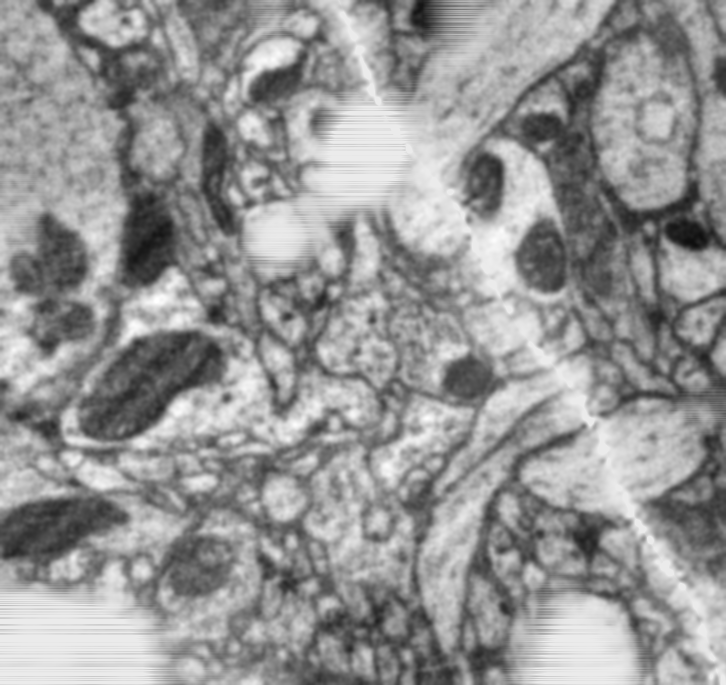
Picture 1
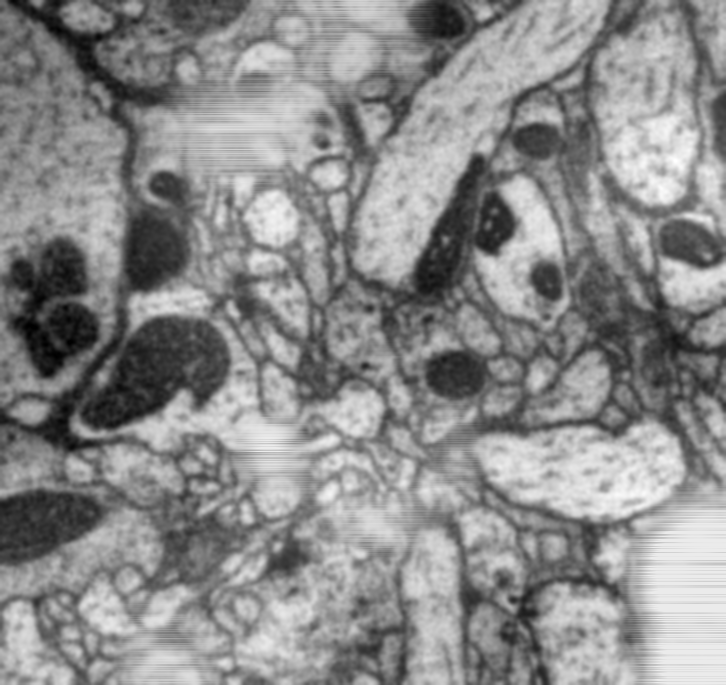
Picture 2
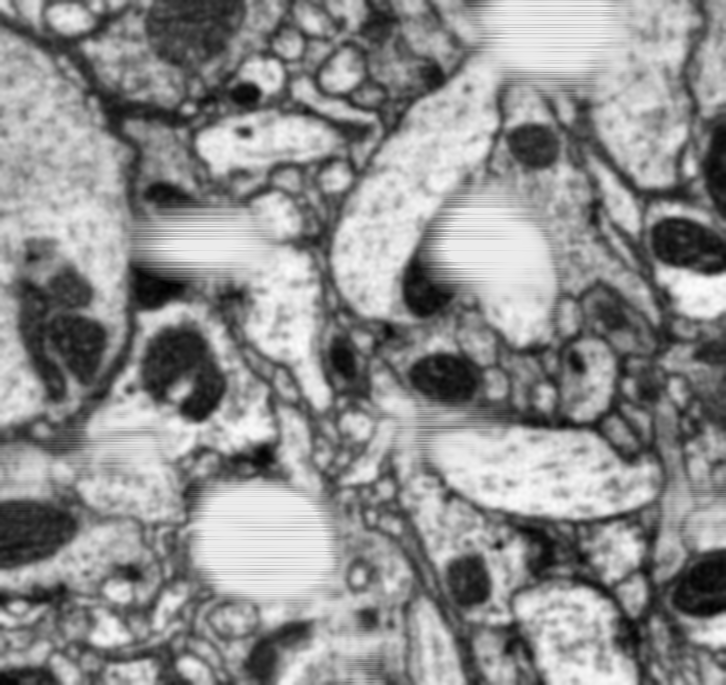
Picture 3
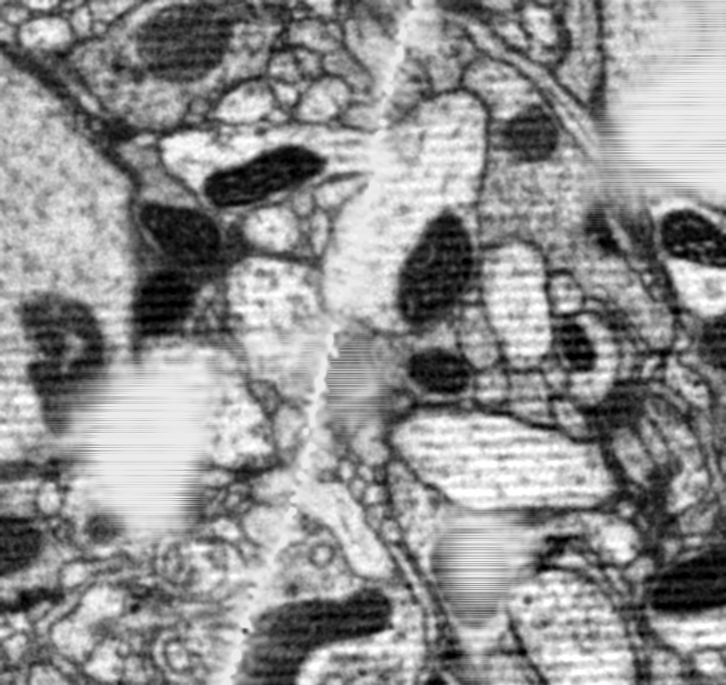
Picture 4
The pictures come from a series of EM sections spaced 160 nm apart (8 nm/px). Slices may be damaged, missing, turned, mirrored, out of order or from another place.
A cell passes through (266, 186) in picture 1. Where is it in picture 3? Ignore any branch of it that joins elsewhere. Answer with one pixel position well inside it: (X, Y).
(277, 297)

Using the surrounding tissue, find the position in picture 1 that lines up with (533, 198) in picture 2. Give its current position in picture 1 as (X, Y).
(528, 189)

